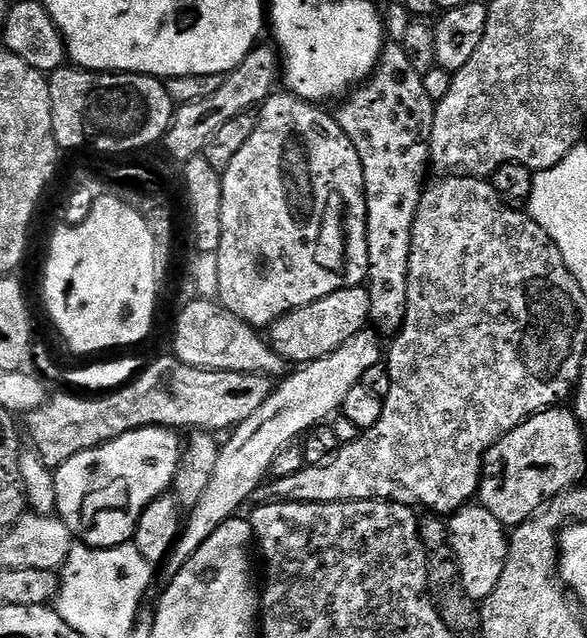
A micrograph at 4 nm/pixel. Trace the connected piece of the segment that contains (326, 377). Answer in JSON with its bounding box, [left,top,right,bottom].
[164,328,384,575]

